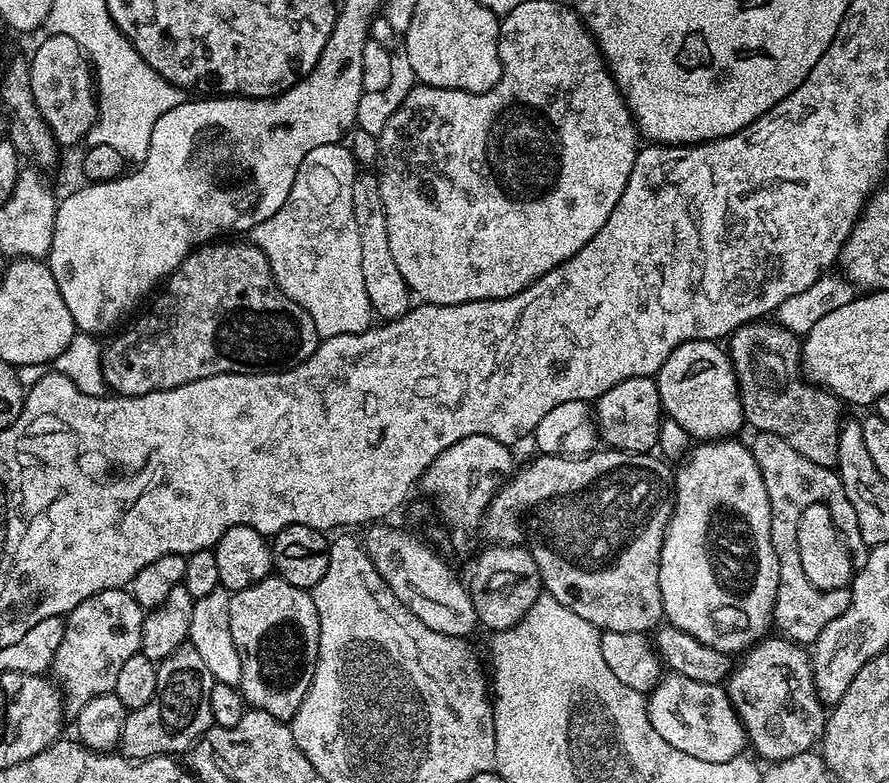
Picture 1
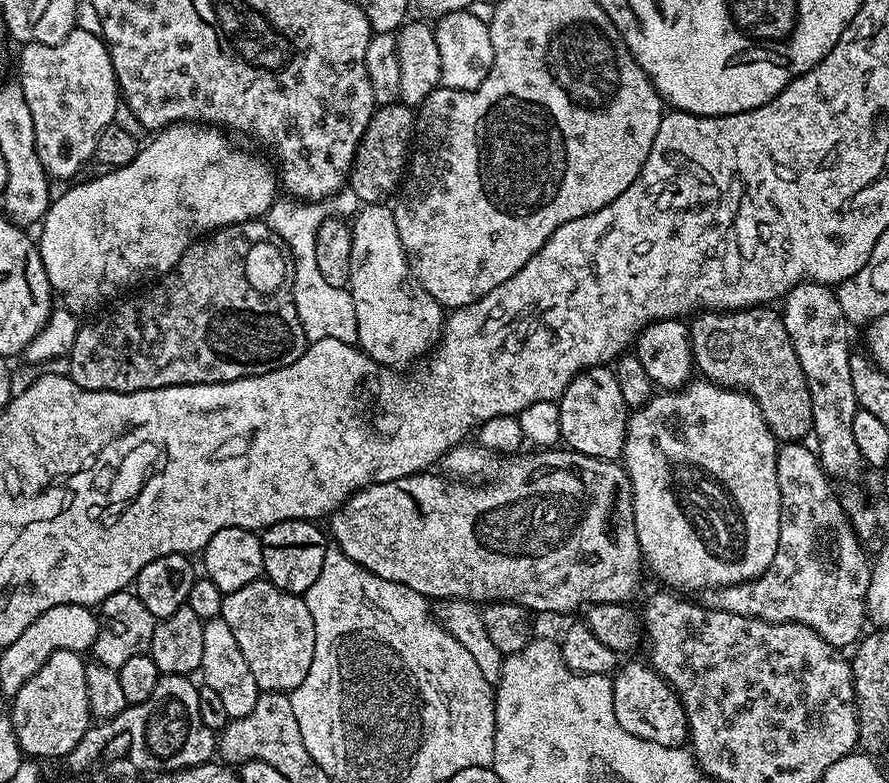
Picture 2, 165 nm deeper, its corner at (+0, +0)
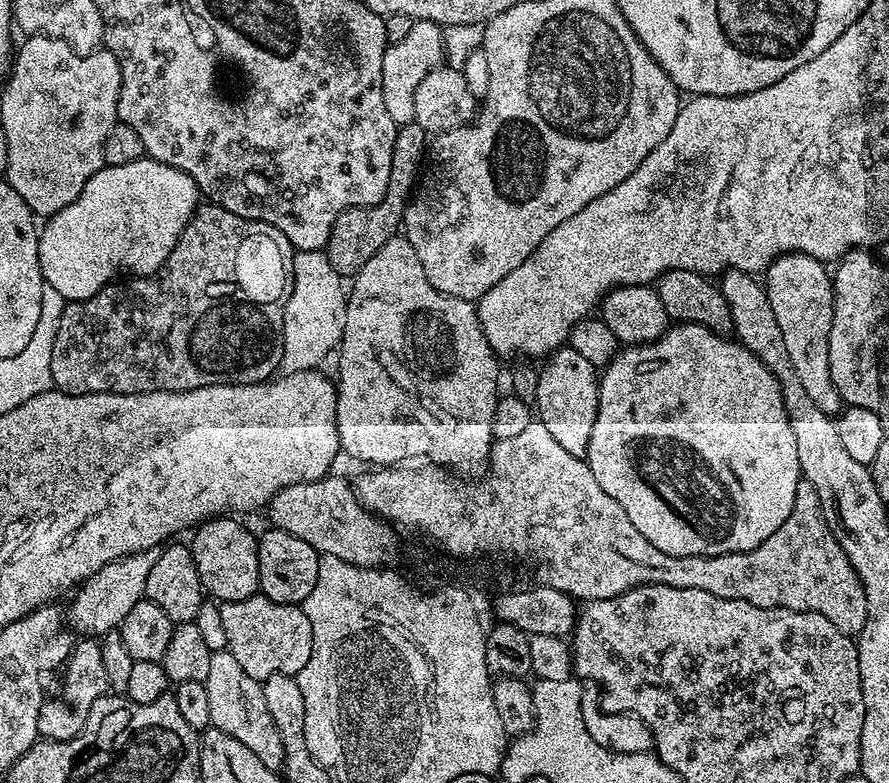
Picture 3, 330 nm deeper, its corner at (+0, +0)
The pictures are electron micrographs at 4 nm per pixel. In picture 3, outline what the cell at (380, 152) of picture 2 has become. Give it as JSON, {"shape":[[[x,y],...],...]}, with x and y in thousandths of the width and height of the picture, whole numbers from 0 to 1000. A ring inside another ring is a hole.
{"shape":[[[467,156],[451,160],[447,165],[444,176],[444,197],[442,199],[444,213],[441,216],[440,232],[435,238],[435,245],[431,254],[411,267],[408,273],[388,273],[379,278],[364,323],[369,328],[372,342],[385,355],[399,354],[407,340],[438,308],[439,303],[447,300],[451,292],[459,258],[465,249],[479,202],[480,189],[481,172],[475,162]]]}

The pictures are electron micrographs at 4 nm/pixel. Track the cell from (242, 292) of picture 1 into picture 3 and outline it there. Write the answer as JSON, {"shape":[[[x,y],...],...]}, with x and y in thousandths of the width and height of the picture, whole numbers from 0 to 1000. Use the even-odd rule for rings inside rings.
{"shape":[[[246,263],[222,269],[214,285],[205,294],[189,335],[169,352],[148,355],[145,363],[127,360],[105,375],[100,383],[81,386],[75,390],[69,407],[67,421],[60,444],[60,492],[69,501],[84,506],[127,501],[151,503],[152,501],[208,501],[223,498],[242,490],[291,490],[312,479],[319,456],[319,392],[328,379],[333,346],[331,318],[322,299],[294,281],[278,281],[262,271],[253,271]]]}

